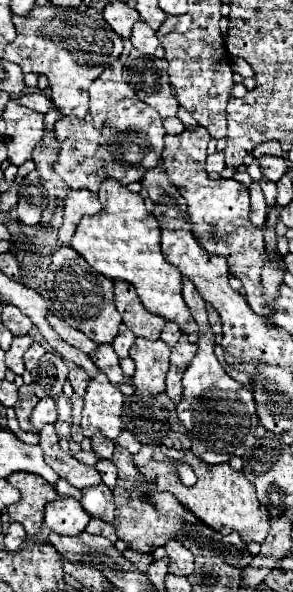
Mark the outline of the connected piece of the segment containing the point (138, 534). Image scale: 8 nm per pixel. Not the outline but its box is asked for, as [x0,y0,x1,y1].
[112,444,252,570]

